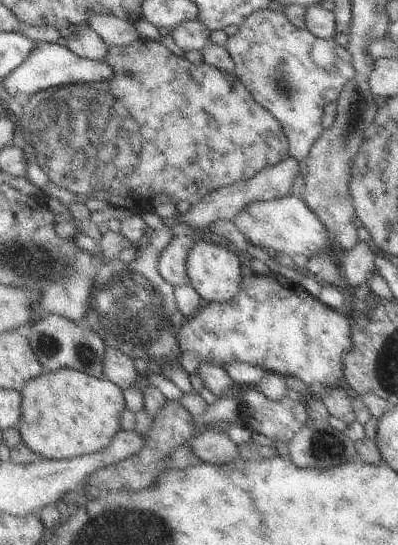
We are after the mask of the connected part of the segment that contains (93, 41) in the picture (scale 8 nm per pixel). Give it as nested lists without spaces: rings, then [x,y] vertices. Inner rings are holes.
[[[87,24],[75,28],[66,41],[75,55],[93,61],[104,60],[110,48]]]

